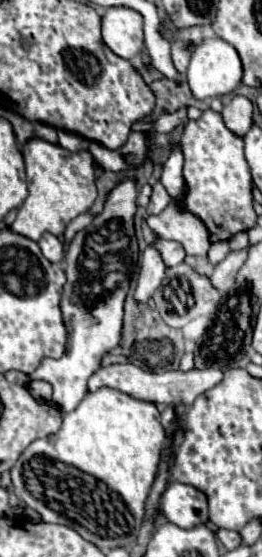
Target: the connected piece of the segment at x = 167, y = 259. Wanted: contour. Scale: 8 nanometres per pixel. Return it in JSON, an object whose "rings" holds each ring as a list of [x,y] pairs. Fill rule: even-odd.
{"rings":[[[155,236],[155,242],[159,246],[159,252],[161,252],[161,258],[163,258],[165,266],[175,266],[175,264],[179,264],[187,256],[183,246],[181,246],[181,242],[163,240],[161,236]]]}

